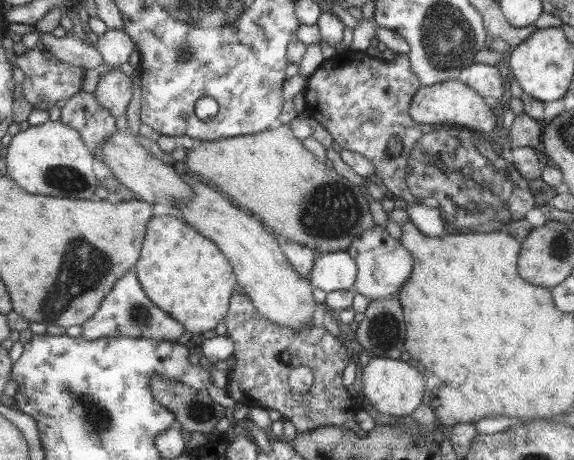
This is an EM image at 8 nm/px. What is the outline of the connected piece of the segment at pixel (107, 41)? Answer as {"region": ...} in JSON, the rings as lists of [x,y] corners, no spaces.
{"region":[[[106,30],[96,38],[94,49],[101,55],[101,60],[108,66],[118,68],[129,60],[133,52],[133,43],[123,31]]]}

